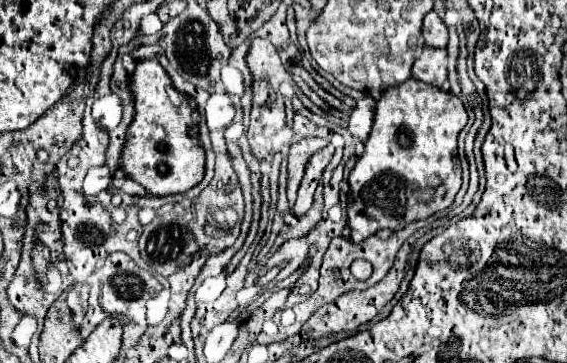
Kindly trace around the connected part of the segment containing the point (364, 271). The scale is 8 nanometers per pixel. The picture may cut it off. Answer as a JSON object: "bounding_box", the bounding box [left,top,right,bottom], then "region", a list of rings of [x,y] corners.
{"bounding_box":[350,261,372,279],"region":[[[354,261],[350,265],[350,271],[356,279],[368,279],[372,275],[372,265],[368,261]]]}

